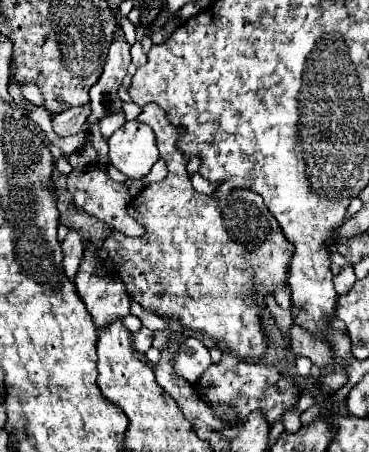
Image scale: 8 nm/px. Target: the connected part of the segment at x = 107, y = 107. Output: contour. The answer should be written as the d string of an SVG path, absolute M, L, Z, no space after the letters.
M115 34L113 44L109 48L107 54L107 62L103 68L103 74L99 76L97 84L89 90L91 96L91 116L89 116L89 124L93 120L101 120L103 116L107 116L109 112L117 112L123 102L117 96L117 88L121 86L125 74L127 74L127 66L131 64L131 54L129 54L129 44L125 40L125 36Z

